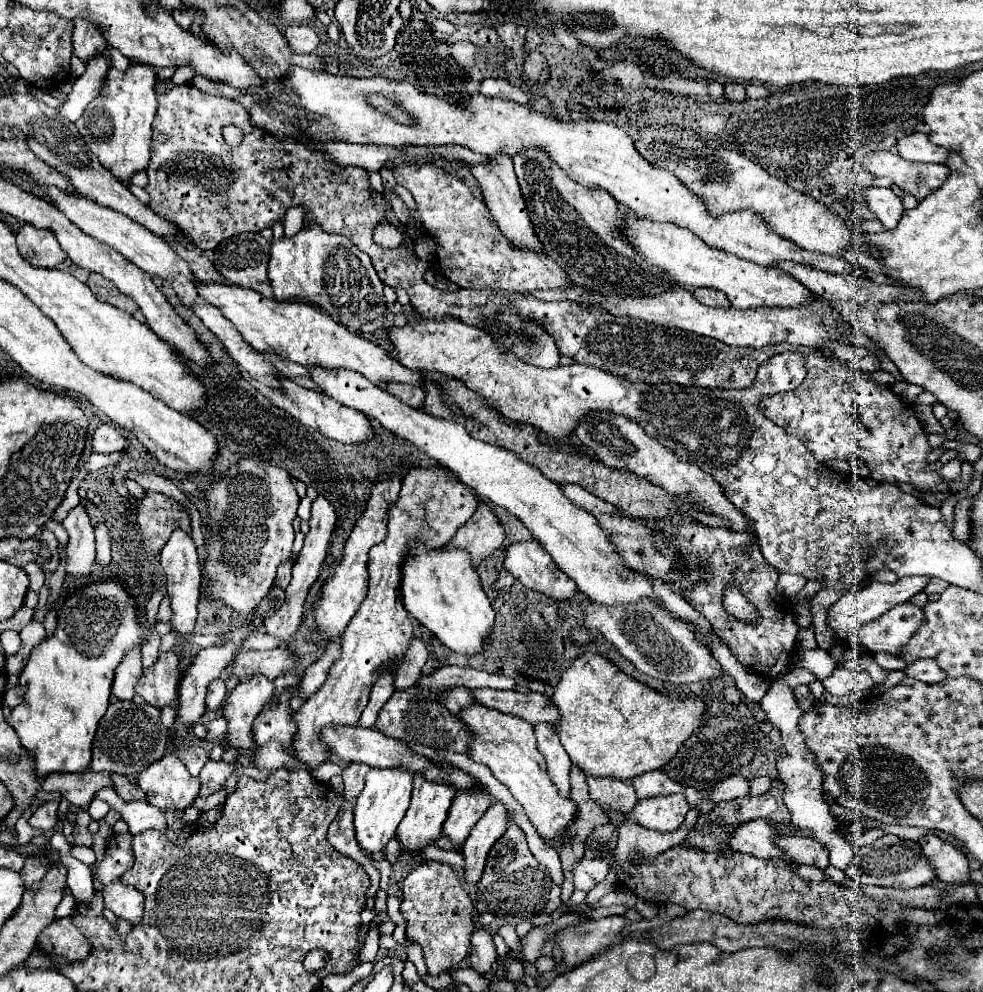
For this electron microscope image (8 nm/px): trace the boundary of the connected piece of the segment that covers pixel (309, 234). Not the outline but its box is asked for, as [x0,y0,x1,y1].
[269,224,387,332]

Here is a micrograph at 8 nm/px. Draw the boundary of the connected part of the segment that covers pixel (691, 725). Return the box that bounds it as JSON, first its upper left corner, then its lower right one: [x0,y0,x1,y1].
[549,652,705,782]

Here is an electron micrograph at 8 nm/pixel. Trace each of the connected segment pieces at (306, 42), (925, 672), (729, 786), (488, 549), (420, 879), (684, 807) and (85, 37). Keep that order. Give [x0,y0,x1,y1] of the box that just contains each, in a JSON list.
[[285,26,319,52],[903,660,945,684],[709,776,749,802],[447,504,505,560],[401,862,475,974],[631,794,689,832],[73,20,107,64]]

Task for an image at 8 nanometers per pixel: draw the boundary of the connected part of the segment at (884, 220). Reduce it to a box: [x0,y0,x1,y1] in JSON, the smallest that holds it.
[861,186,905,228]

